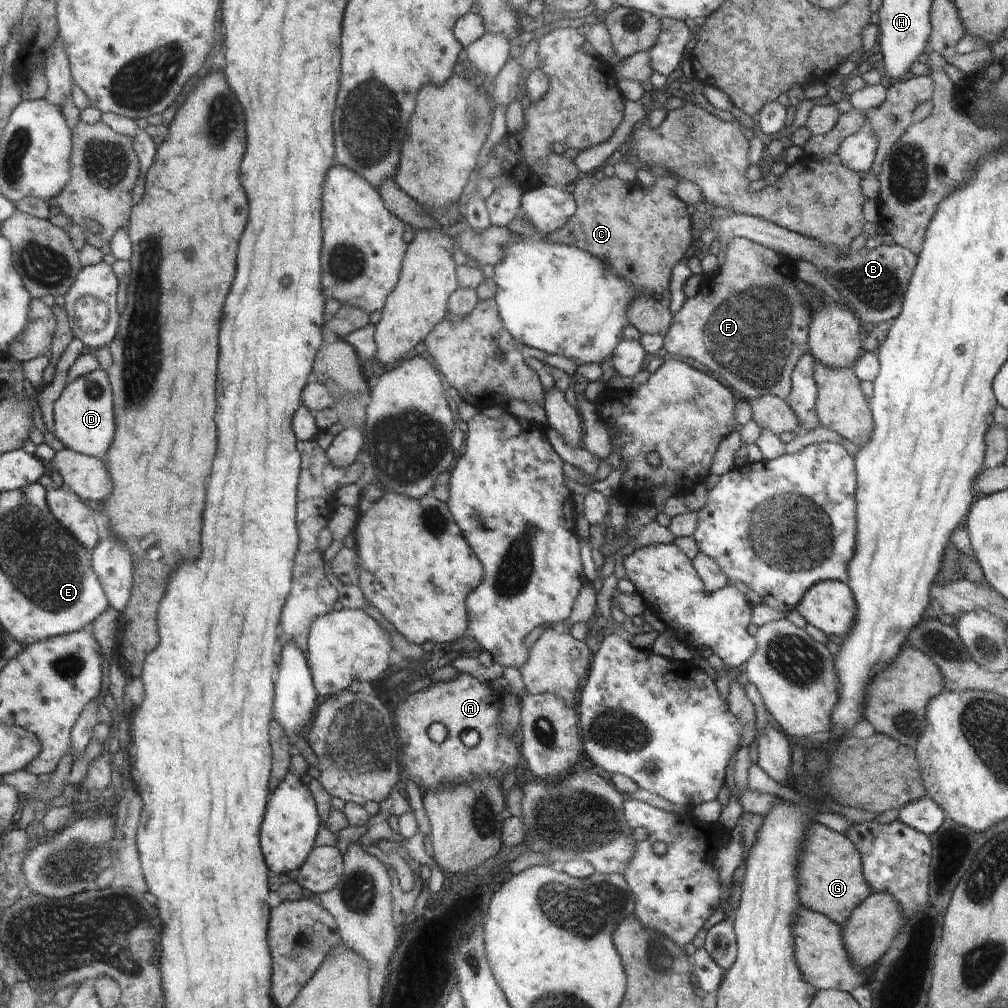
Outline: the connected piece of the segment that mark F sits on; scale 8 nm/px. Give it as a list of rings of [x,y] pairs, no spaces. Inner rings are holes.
[[[744,237],[729,238],[725,244],[725,248],[722,249],[719,264],[720,271],[716,271],[708,279],[702,280],[697,294],[694,297],[688,297],[684,301],[682,308],[676,313],[674,324],[664,336],[663,352],[677,354],[678,356],[682,356],[682,358],[694,358],[694,360],[702,362],[702,364],[708,368],[710,374],[715,374],[716,378],[720,381],[724,381],[726,386],[732,386],[732,390],[736,389],[738,394],[743,396],[743,400],[748,402],[764,395],[774,395],[780,397],[782,400],[786,400],[791,394],[791,377],[796,369],[796,364],[798,364],[802,358],[802,354],[804,354],[806,348],[808,348],[808,324],[811,324],[810,312],[808,312],[808,308],[806,308],[806,304],[804,304],[804,300],[802,300],[800,290],[794,286],[792,278],[786,276],[786,274],[782,274],[782,270],[780,270],[780,268],[792,268],[792,264],[788,264],[786,255],[783,255],[779,251],[773,251],[770,247],[755,243]]]

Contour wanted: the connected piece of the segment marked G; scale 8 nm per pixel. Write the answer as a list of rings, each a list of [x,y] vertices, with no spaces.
[[[816,821],[807,830],[800,864],[800,878],[804,878],[804,906],[820,910],[841,927],[847,924],[852,912],[870,896],[870,884],[863,877],[860,850],[846,835],[837,833]]]

